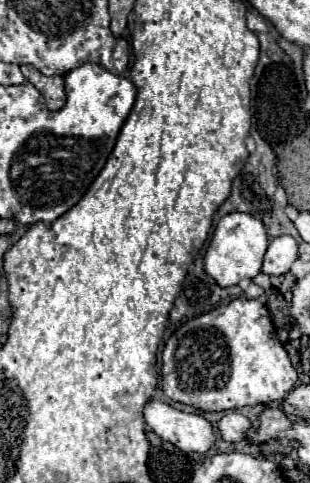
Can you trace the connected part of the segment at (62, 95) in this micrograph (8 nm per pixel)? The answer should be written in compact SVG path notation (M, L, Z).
M22 66L22 74L26 76L28 82L32 82L36 86L36 90L44 96L48 110L56 112L66 104L66 92L63 76L44 76L42 72L38 72L32 66Z

